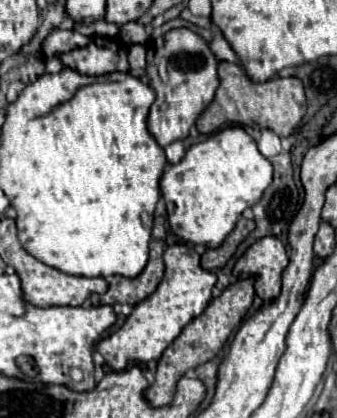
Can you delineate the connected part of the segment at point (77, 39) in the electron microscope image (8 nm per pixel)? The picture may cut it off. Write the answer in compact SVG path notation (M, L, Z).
M55 29L49 33L49 37L43 43L43 55L55 57L55 55L61 55L65 51L85 47L85 45L89 45L89 41L91 41L89 37L81 35L75 29Z

